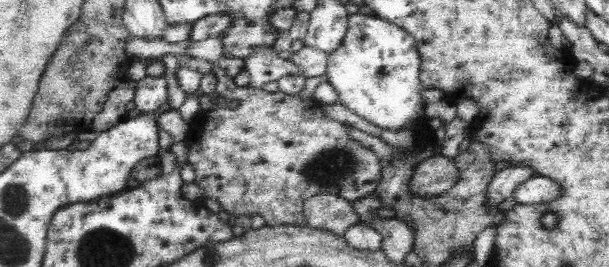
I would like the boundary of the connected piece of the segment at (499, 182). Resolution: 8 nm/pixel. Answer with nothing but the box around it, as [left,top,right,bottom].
[488,163,535,206]

